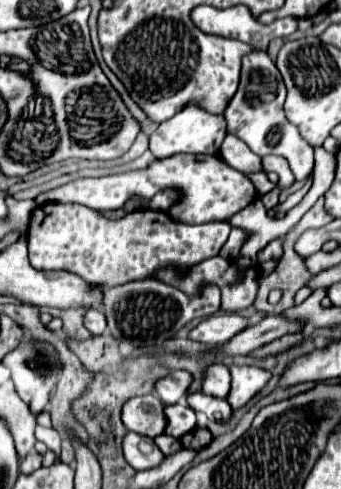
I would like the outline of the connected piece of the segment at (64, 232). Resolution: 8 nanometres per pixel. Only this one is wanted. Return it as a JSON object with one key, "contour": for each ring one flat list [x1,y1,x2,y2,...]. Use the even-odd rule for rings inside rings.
{"contour":[[47,203,43,205,43,211,35,213,29,225,29,261,31,267,37,271,69,271,85,279,87,283,101,283,105,287,115,287,117,283,137,281,137,279,149,279,155,271,165,267,177,267,177,269,191,269,193,265,219,255,219,249,225,245,229,237,229,225,227,221,211,221,205,225,185,225,173,221,167,213,151,211,151,209,139,209,129,213,127,217,119,221,109,221,101,215,101,211,93,211,89,207,81,205,63,205,63,203]]}

